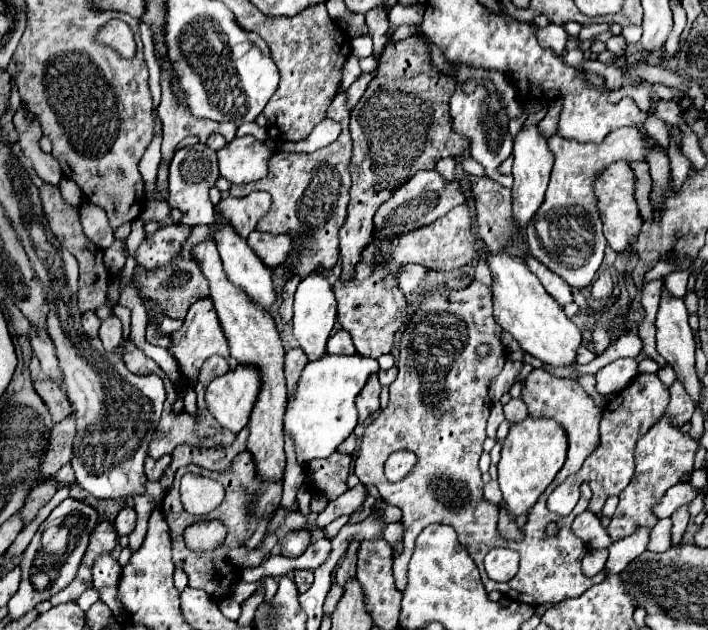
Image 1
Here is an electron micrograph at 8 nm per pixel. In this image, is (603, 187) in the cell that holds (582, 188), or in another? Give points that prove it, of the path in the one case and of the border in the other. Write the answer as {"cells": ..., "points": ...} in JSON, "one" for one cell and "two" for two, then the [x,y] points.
{"cells":"two","points":[[600,215],[597,209],[597,198],[593,191],[594,180],[597,178],[597,175],[600,175],[600,172],[605,170],[608,164],[615,162]]}

